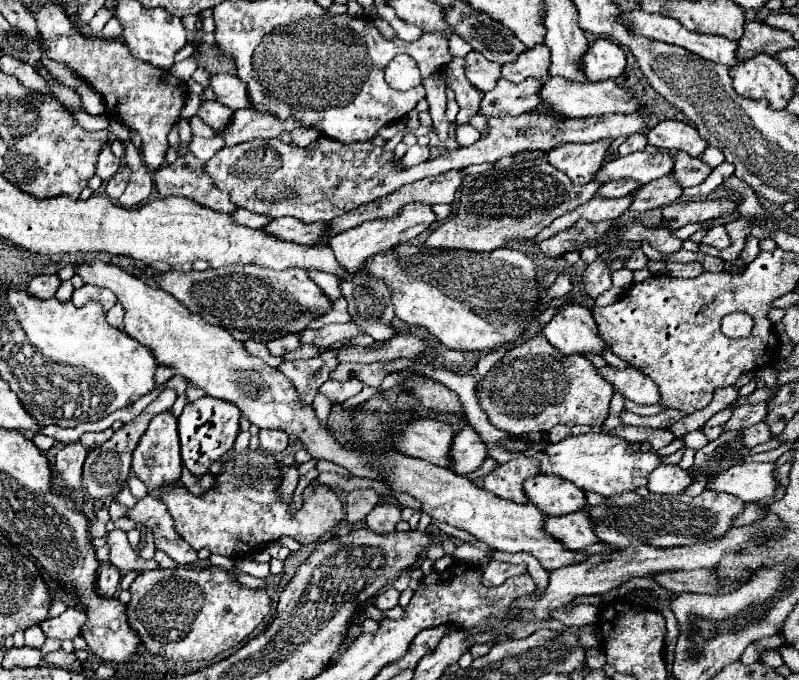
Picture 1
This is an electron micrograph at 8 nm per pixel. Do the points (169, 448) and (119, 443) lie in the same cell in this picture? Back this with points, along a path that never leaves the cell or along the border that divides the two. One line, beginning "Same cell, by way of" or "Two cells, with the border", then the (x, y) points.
Two cells, with the border (132, 476), (133, 451), (138, 447), (139, 441), (145, 434), (151, 419), (155, 415), (163, 413), (163, 411), (171, 410)

